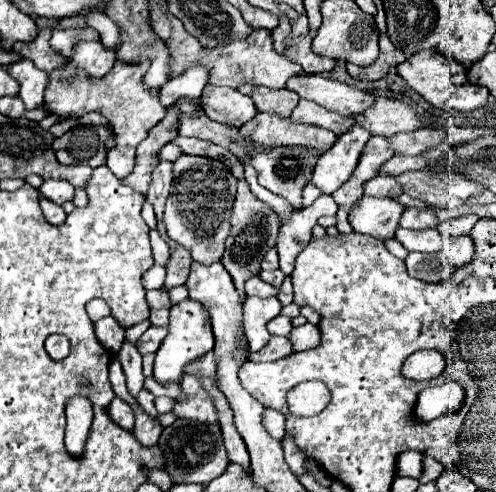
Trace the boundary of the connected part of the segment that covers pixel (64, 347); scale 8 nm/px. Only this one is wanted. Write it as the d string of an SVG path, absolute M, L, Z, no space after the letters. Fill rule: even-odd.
M58 334L48 336L48 338L46 338L46 352L50 354L52 360L62 360L62 358L66 358L68 352L70 352L70 342L68 342L68 338L66 338L66 336L58 336Z

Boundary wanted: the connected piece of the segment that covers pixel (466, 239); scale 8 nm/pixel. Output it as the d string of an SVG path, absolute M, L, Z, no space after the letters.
M458 236L458 238L450 238L444 242L444 248L442 248L444 256L448 258L448 262L454 266L454 268L460 268L462 264L470 264L472 256L474 256L474 244L472 244L472 238L470 236Z

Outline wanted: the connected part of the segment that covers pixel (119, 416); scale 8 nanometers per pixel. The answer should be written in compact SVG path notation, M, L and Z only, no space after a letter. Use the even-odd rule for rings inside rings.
M114 398L112 400L112 404L110 404L110 418L118 426L122 426L124 430L132 430L134 428L134 412L122 398Z

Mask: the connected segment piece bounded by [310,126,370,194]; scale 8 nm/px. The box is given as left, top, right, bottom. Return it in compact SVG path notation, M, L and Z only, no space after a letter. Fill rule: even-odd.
M358 126L342 134L338 142L318 158L310 182L316 184L324 194L332 194L334 190L338 190L354 172L368 138L370 134Z

